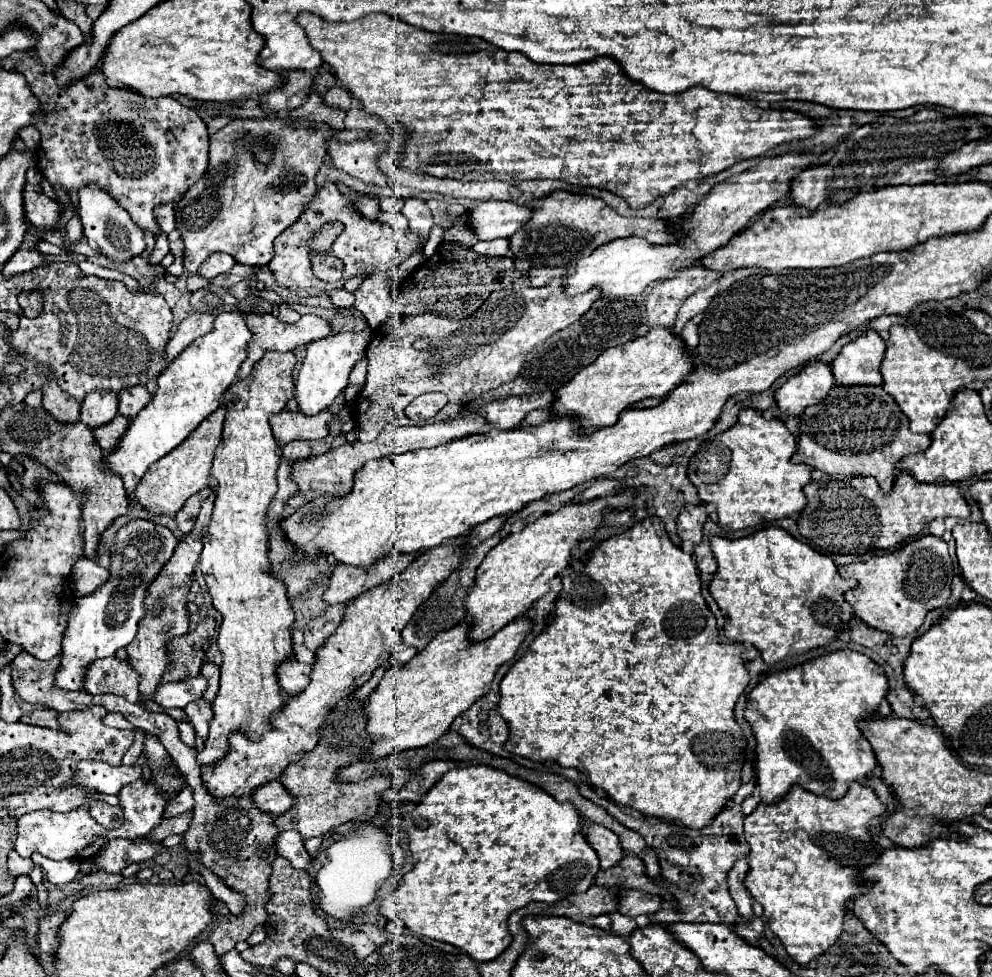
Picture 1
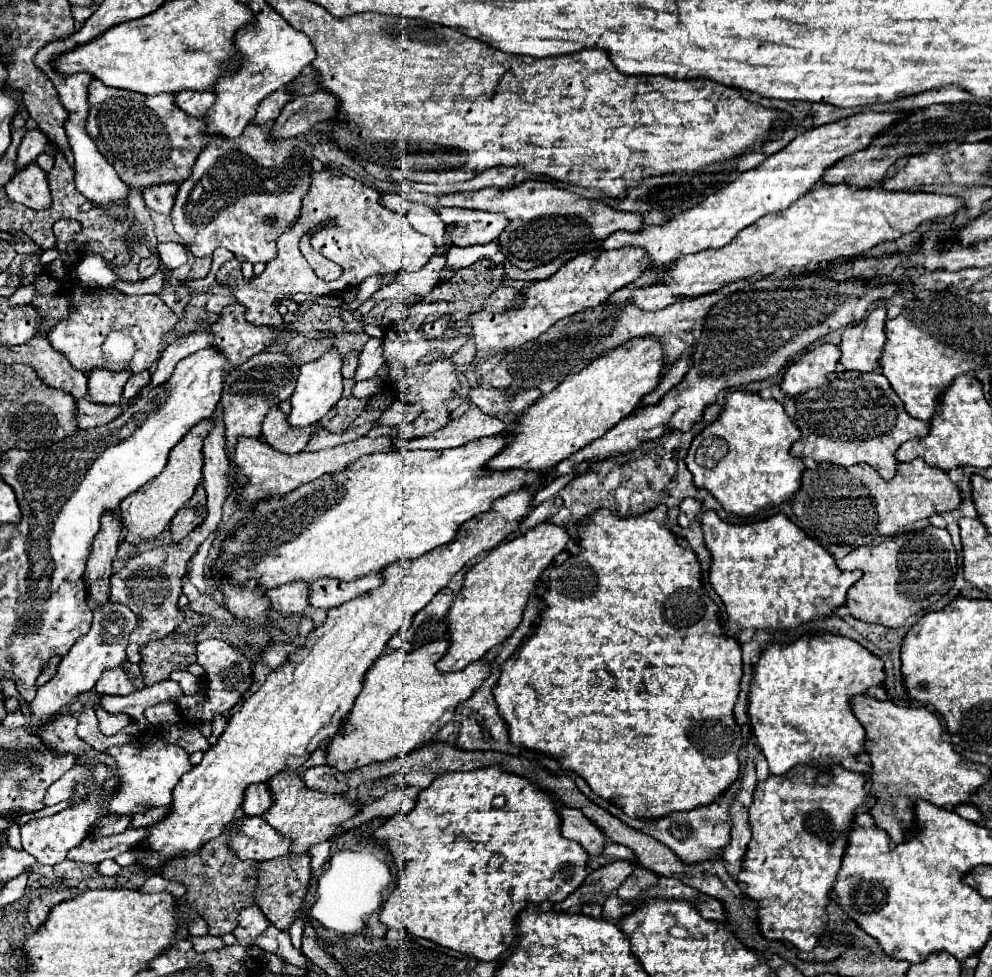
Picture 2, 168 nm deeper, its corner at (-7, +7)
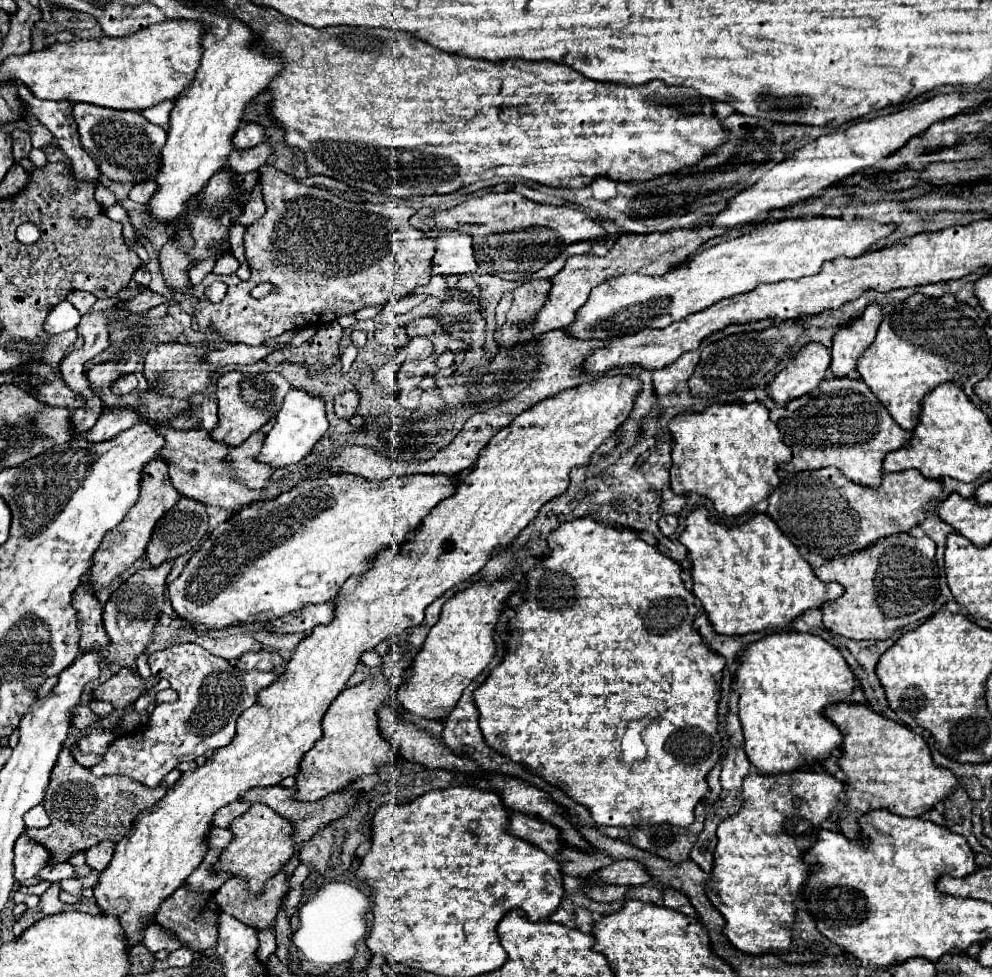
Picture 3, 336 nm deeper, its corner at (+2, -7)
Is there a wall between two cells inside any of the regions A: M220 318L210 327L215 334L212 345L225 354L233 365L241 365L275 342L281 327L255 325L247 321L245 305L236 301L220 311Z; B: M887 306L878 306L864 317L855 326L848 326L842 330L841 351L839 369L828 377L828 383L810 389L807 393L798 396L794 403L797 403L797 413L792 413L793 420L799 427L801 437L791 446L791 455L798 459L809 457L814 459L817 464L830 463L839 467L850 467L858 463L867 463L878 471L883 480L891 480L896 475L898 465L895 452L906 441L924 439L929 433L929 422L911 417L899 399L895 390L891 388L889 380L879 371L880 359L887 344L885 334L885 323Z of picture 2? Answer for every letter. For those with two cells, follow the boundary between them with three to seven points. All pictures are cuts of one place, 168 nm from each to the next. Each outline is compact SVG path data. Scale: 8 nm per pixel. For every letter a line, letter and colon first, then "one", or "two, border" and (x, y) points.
A: one
B: two, border (840, 368), (858, 370), (860, 372), (878, 371)

